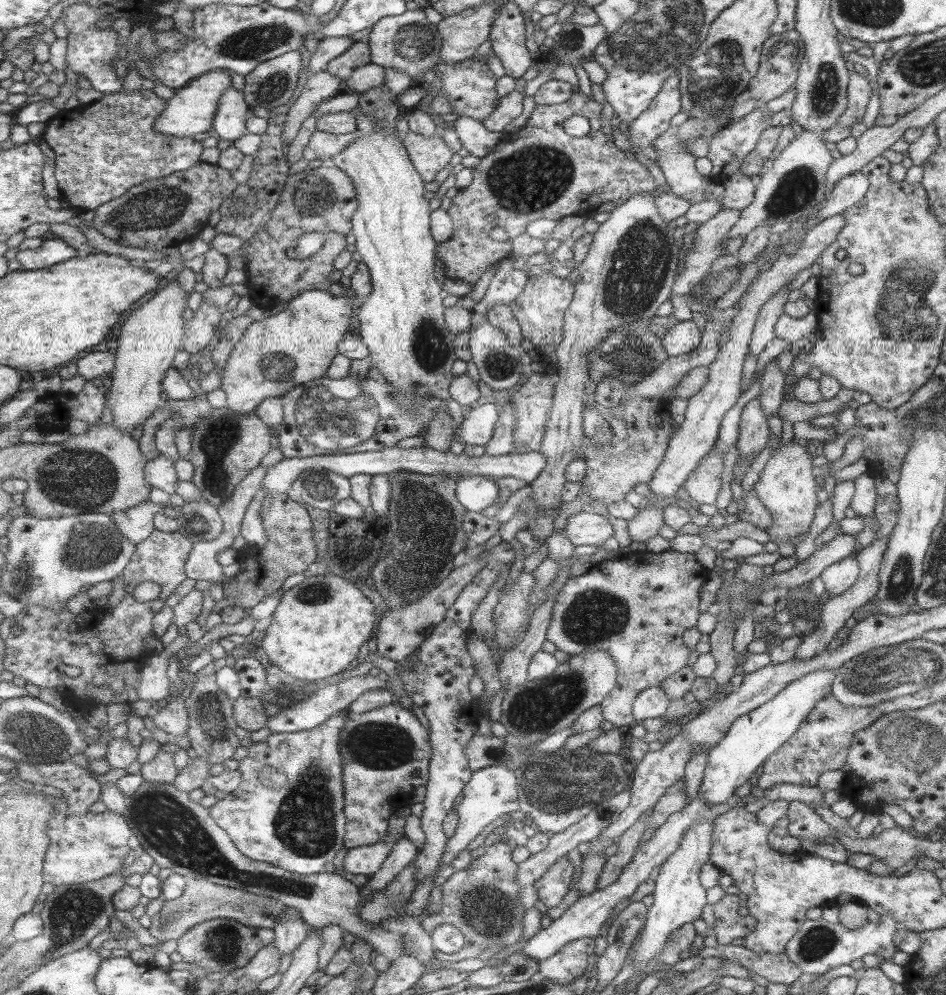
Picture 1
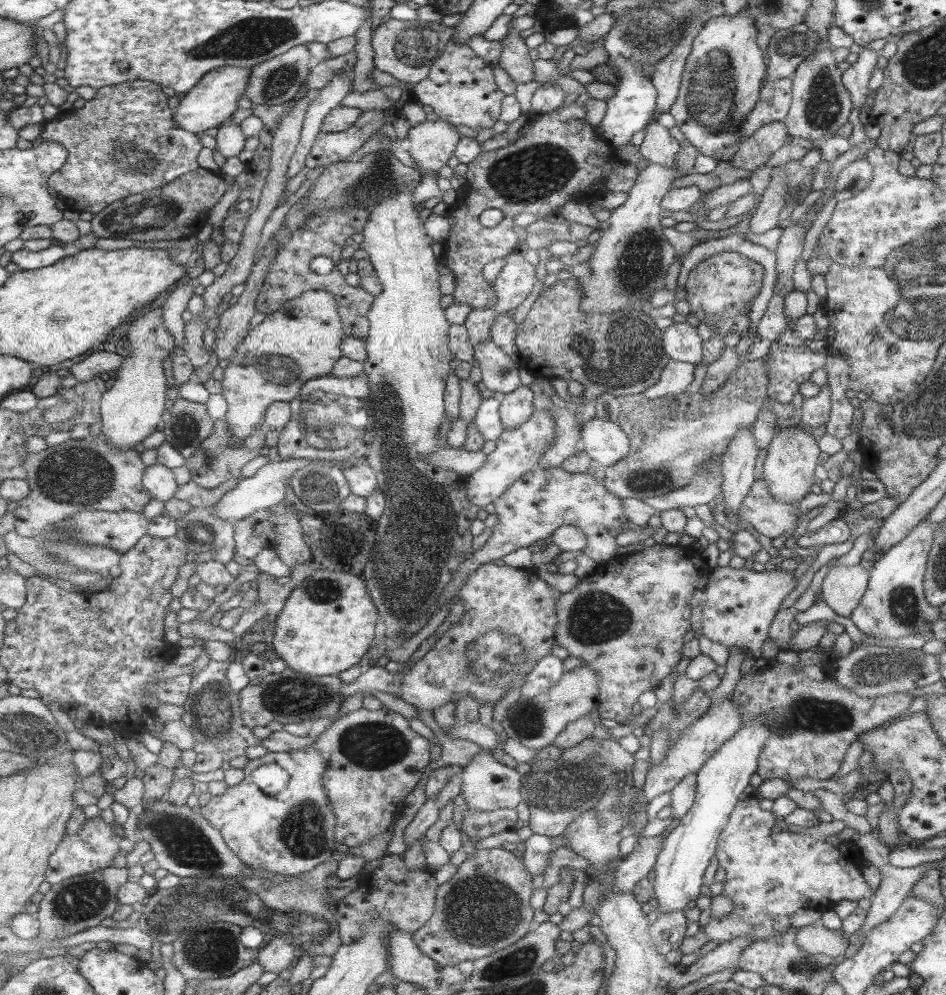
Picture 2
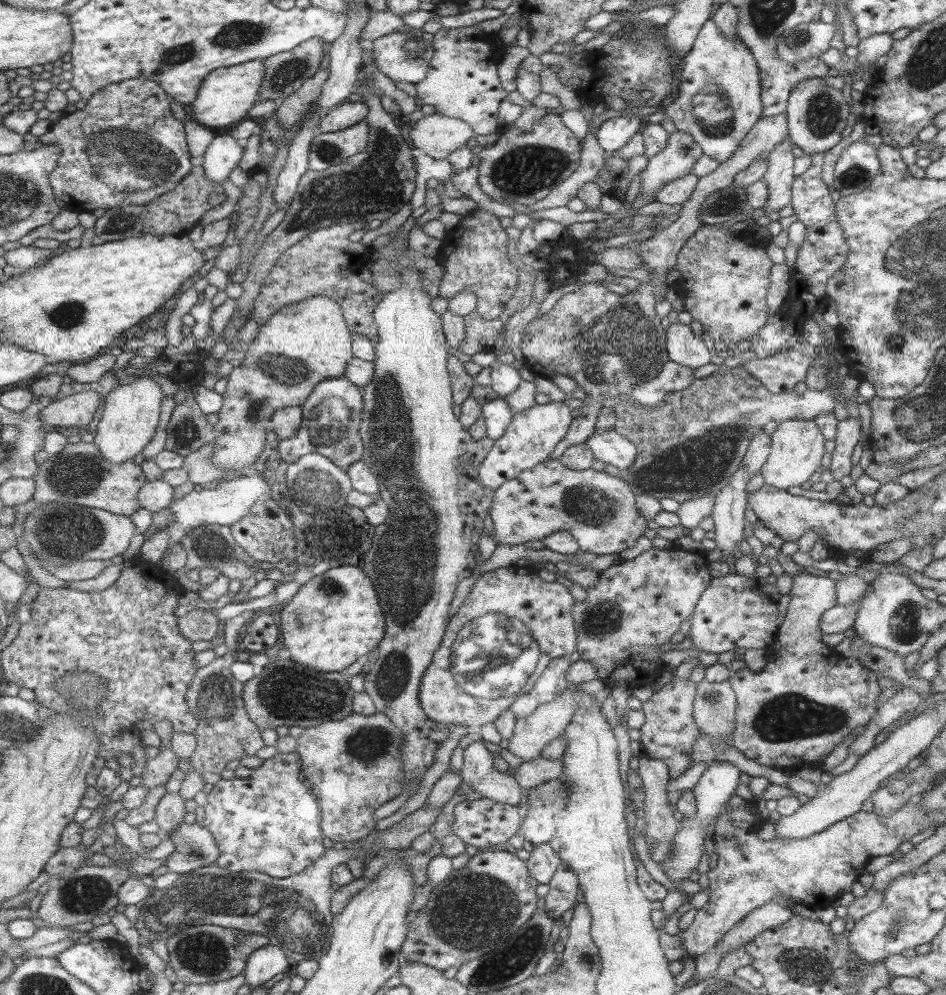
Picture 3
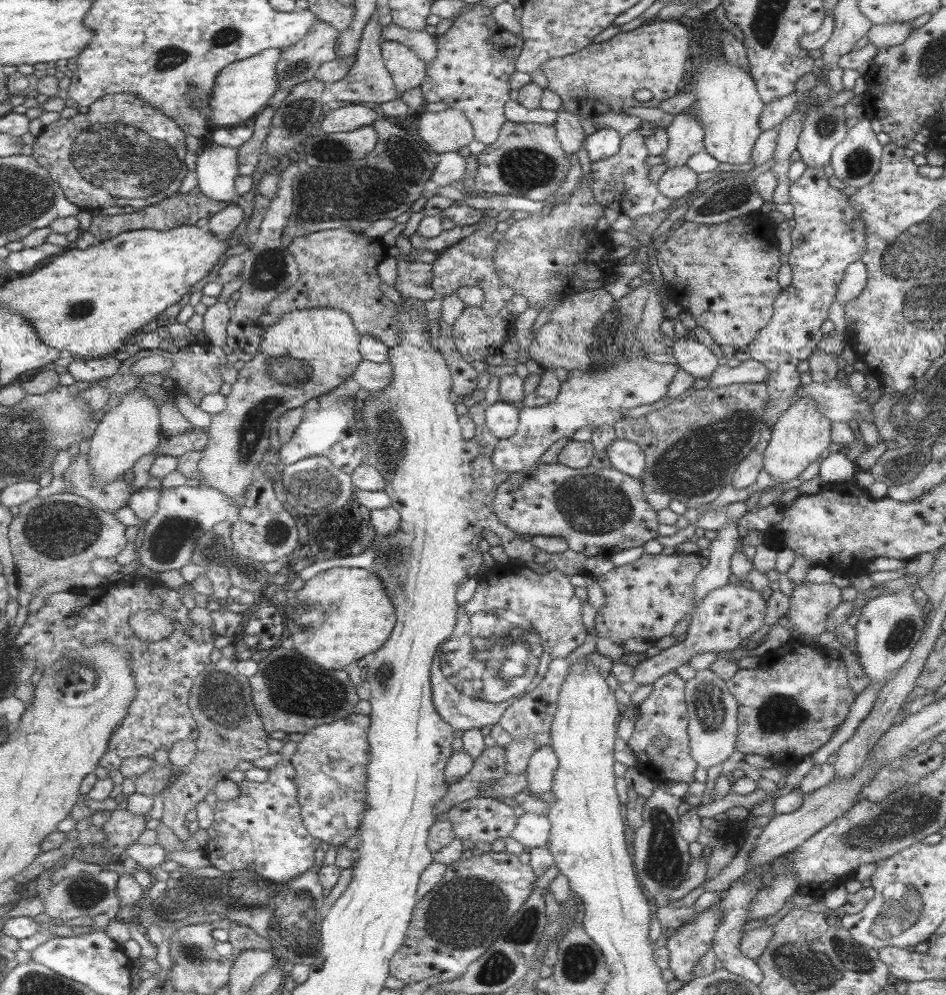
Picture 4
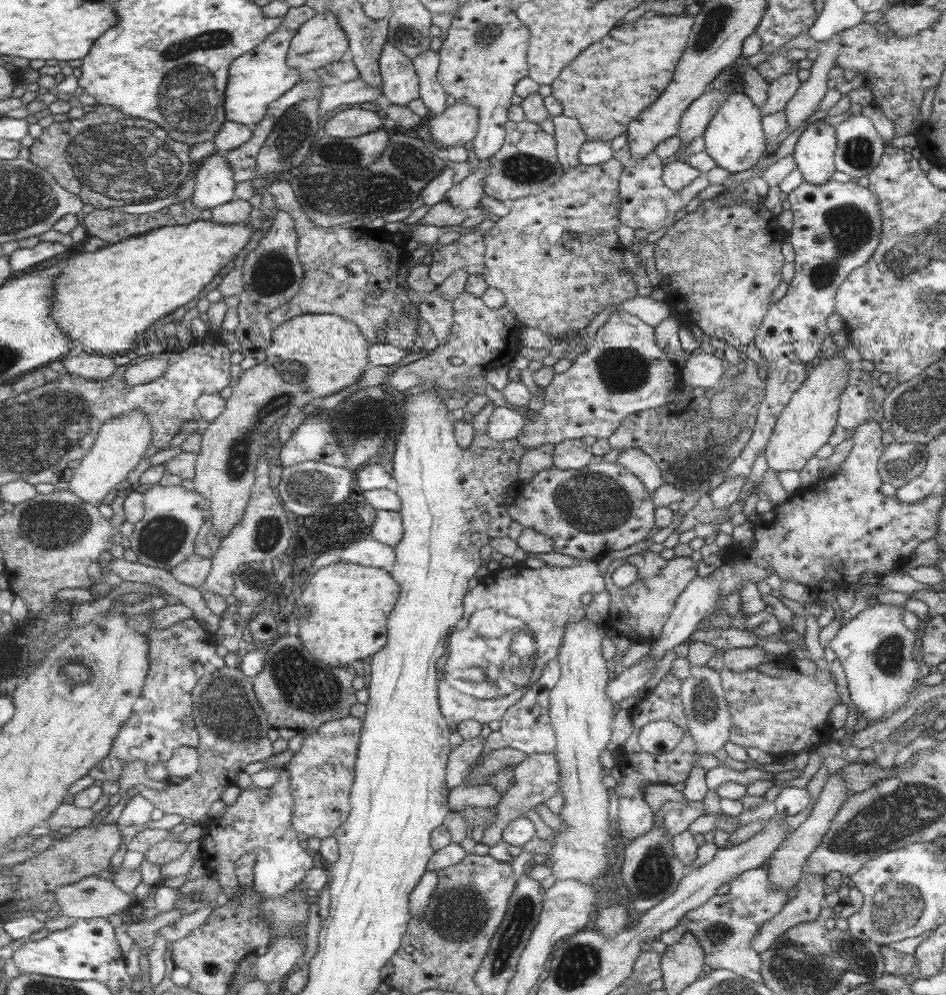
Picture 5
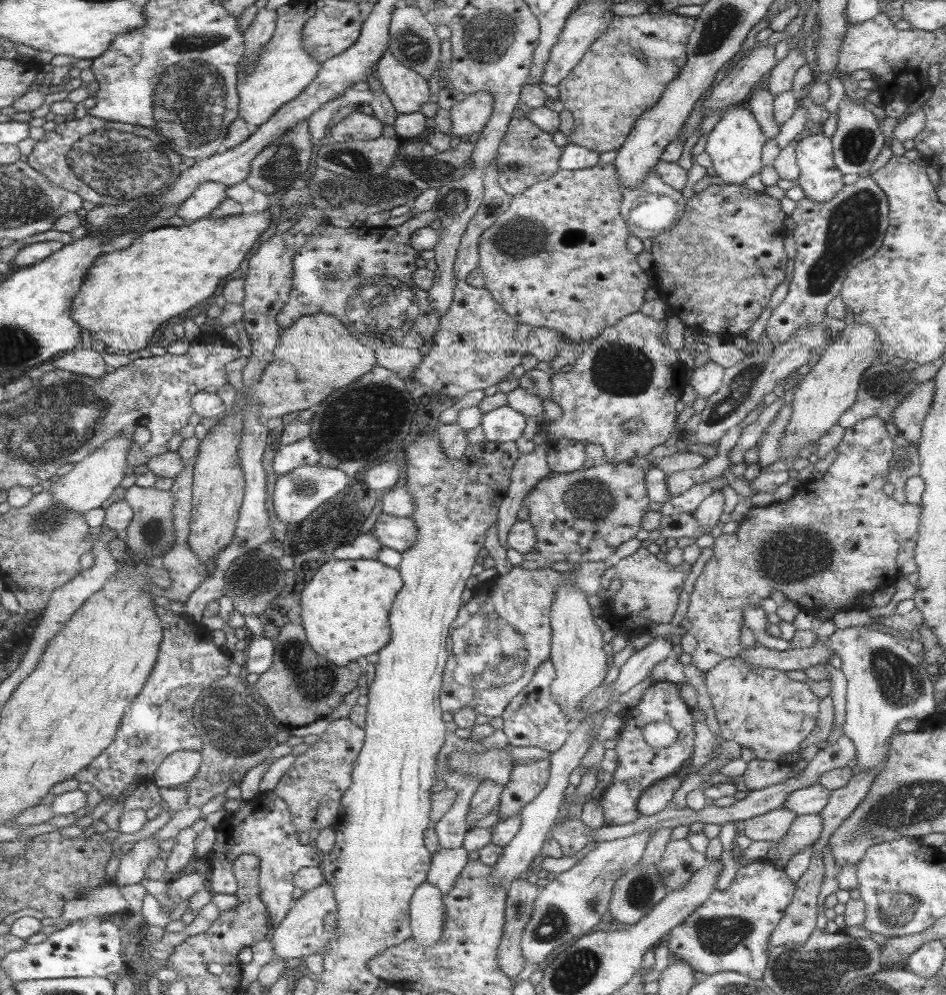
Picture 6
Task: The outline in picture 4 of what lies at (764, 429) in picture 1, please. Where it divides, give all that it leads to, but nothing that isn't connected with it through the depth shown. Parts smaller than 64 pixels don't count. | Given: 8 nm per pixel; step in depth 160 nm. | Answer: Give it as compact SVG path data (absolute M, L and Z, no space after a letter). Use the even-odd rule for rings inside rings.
M727 523L717 531L717 536L711 542L708 558L709 564L697 577L694 593L696 594L696 608L702 600L716 588L725 586L729 580L730 560L737 550L737 539L740 538L737 524Z

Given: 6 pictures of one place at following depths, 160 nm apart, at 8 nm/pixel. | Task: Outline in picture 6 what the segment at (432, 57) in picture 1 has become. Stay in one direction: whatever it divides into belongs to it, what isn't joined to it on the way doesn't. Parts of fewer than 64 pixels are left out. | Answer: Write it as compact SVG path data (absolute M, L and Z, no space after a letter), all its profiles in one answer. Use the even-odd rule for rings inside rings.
M387 49L382 54L376 72L399 113L420 111L423 104L430 102L428 78L404 65L392 50Z

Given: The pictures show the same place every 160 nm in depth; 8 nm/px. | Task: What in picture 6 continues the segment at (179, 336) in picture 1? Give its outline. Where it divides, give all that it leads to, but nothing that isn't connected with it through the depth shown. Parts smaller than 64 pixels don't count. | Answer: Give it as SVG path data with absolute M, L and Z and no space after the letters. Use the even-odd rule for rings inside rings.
M125 434L114 436L111 440L103 443L93 455L75 464L75 467L64 476L52 482L47 490L51 491L60 507L71 509L73 512L79 511L83 514L101 508L115 492L117 486L127 476L127 465L129 459L129 449L133 439L126 437Z

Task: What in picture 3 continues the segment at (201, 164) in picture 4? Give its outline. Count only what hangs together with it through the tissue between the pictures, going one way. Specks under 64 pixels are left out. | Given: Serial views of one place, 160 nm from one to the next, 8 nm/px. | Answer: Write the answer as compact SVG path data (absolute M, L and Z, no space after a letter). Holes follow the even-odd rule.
M231 133L217 135L203 155L202 167L211 182L221 184L233 174L245 155L244 143Z

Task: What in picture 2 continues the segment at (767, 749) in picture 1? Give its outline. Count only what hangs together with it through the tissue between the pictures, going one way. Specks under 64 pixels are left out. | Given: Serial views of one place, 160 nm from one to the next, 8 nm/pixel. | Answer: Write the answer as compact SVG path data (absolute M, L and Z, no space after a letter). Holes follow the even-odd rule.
M759 714L749 724L741 726L729 740L725 741L697 772L698 794L692 809L680 818L680 824L666 837L664 851L660 852L657 865L655 890L658 901L654 915L686 910L687 906L701 896L704 876L716 856L720 838L728 822L728 816L739 802L739 794L749 784L749 776L755 774L758 756L768 742L770 730L763 726L765 716Z

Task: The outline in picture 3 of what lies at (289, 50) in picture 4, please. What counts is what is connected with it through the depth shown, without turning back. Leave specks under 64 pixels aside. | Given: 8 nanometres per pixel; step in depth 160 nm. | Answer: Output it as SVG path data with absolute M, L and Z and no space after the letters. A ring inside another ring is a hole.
M312 38L289 52L282 52L264 60L265 76L260 88L260 100L277 103L289 98L315 76L325 58L324 40Z

